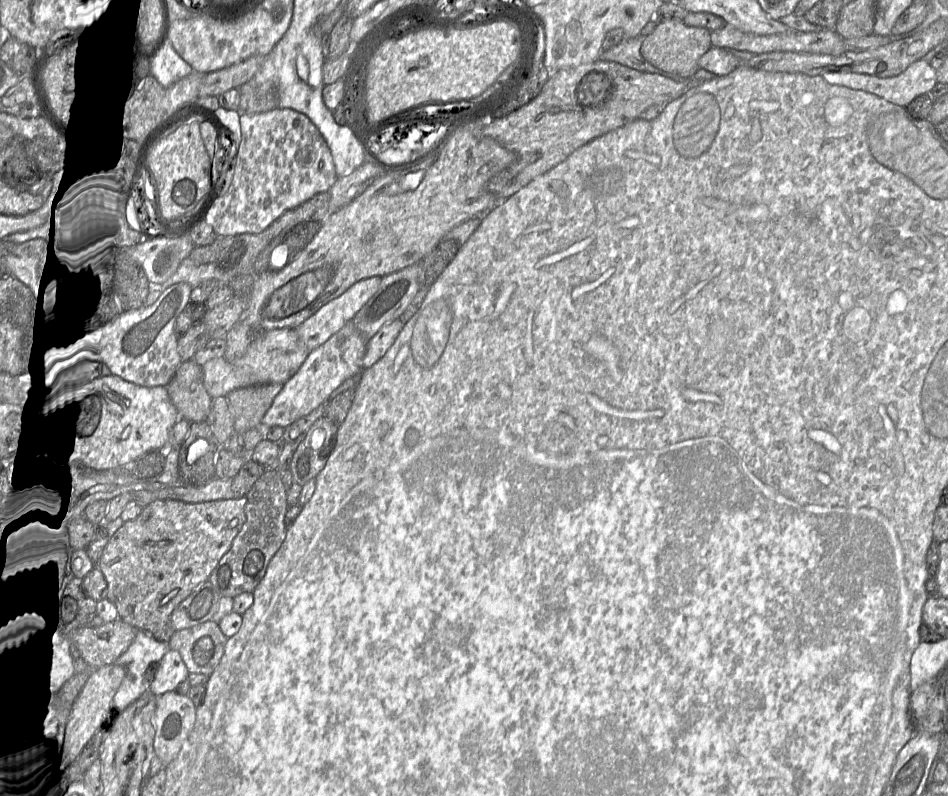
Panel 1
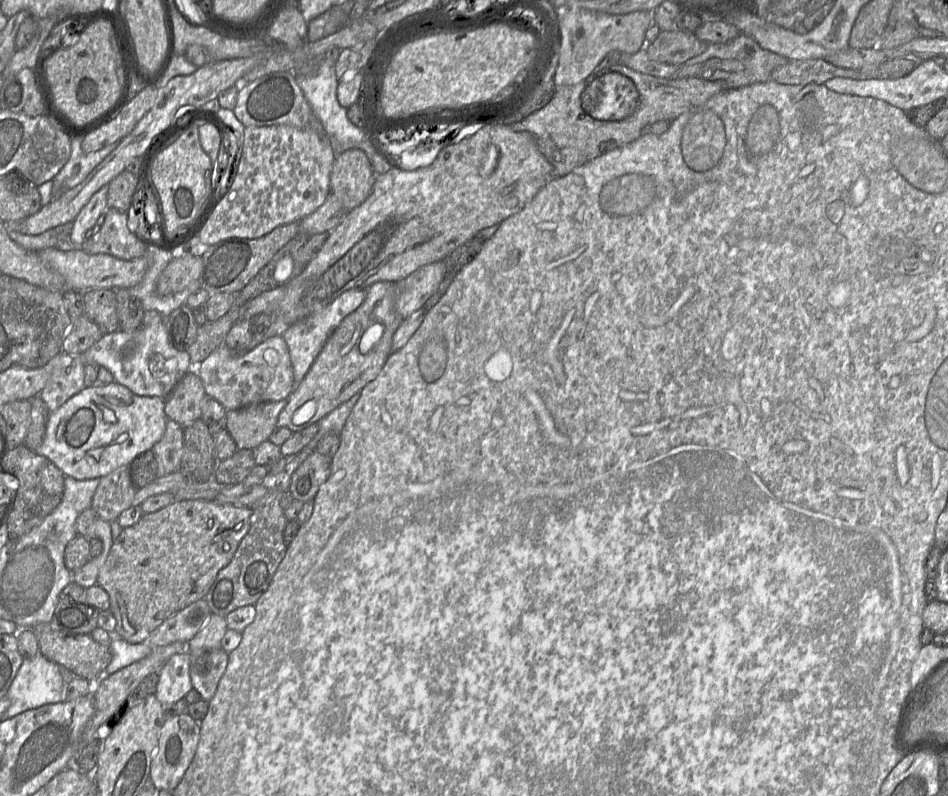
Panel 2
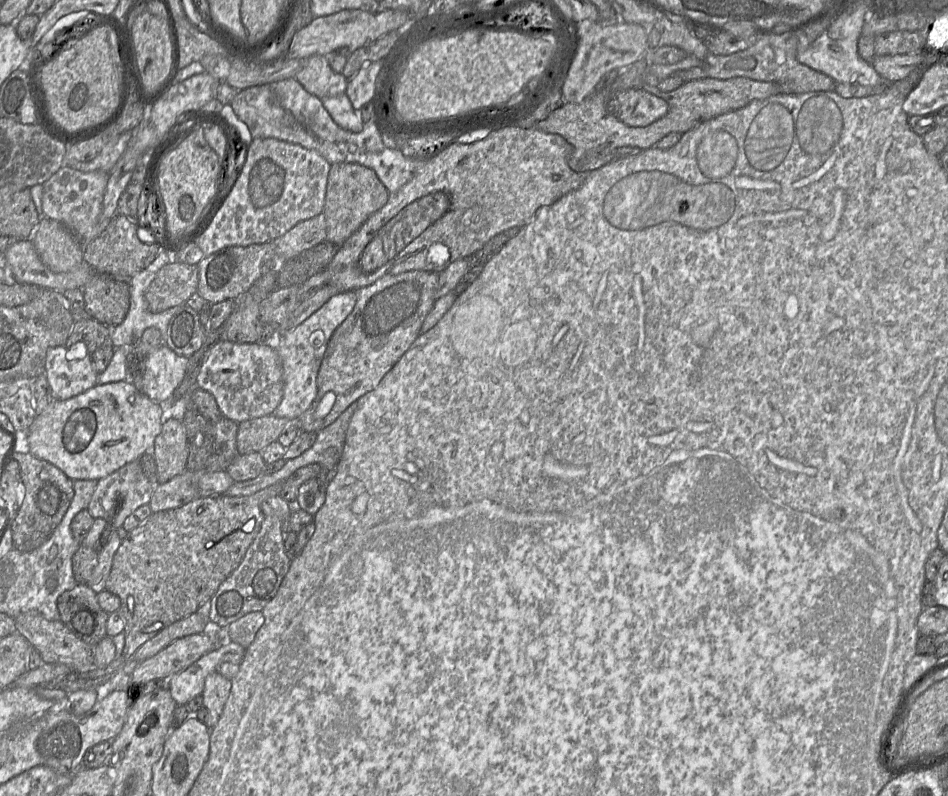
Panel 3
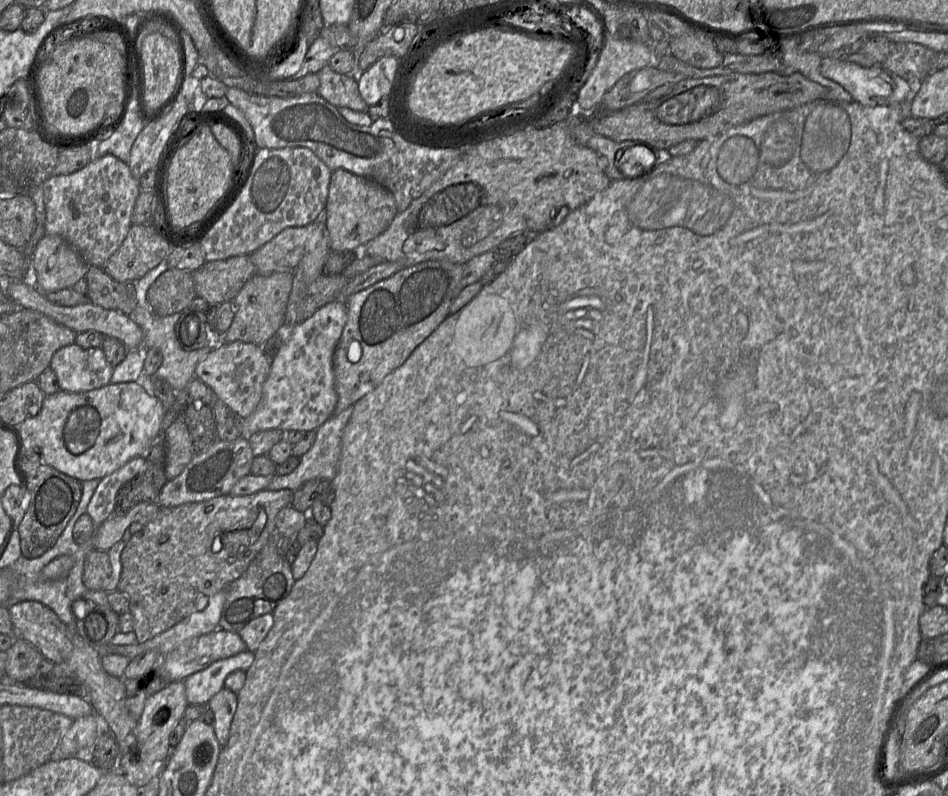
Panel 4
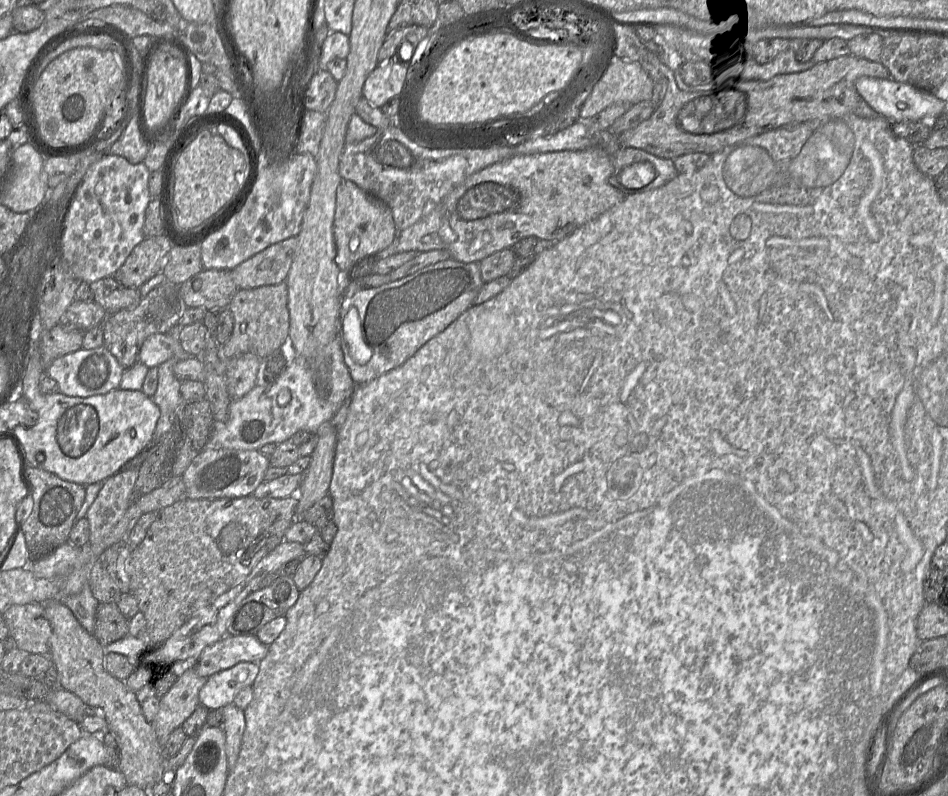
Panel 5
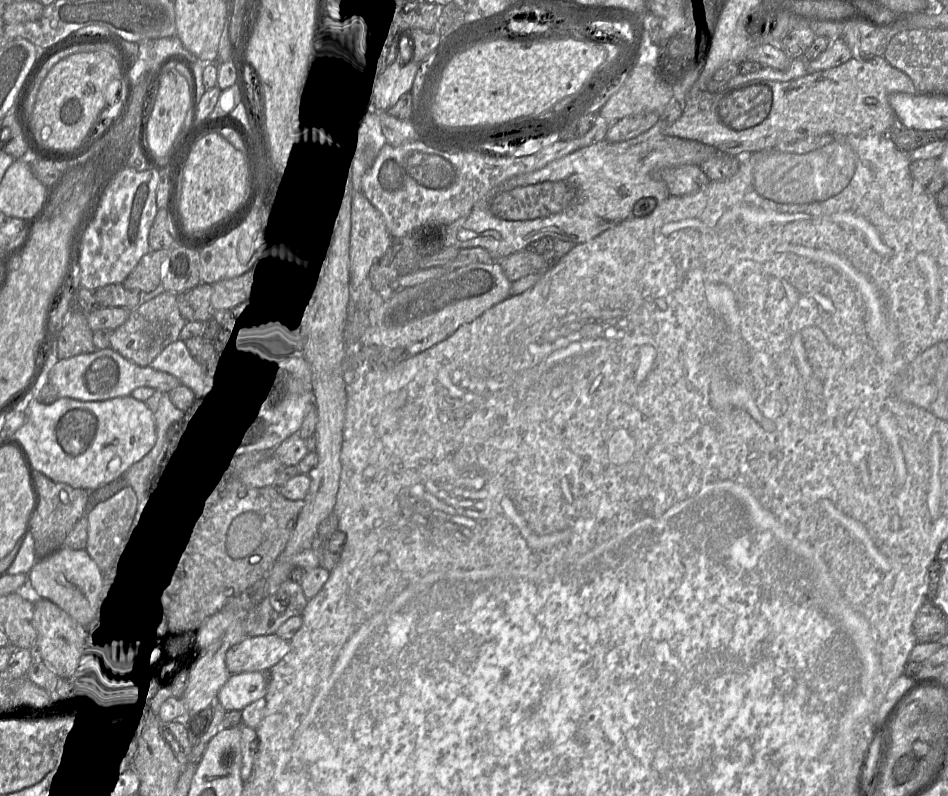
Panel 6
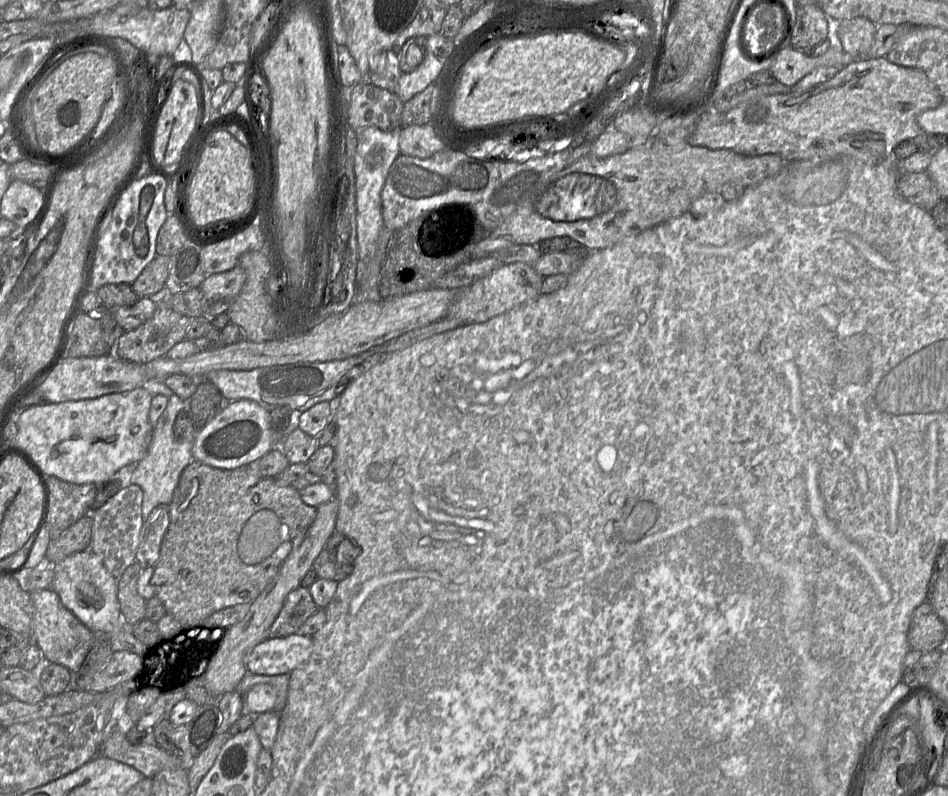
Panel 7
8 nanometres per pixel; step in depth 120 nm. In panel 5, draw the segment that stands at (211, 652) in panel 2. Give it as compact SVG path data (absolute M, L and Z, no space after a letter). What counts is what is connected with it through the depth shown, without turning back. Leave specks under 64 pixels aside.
M234 703L219 709L222 714L222 729L226 736L226 756L229 770L233 769L239 756L242 737L246 727L243 710Z

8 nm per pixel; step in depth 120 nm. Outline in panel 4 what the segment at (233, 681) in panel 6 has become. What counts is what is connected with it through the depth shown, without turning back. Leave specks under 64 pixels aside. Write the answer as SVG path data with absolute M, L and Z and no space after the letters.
M244 651L212 663L207 668L188 676L183 682L189 704L207 705L225 687L226 677L236 671L247 671L254 661L254 653Z

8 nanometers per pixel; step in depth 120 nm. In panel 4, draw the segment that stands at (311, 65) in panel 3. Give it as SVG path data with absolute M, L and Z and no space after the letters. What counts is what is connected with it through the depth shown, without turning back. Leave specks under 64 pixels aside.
M329 65L324 66L318 73L320 85L317 94L336 108L346 107L358 112L367 112L369 106L362 99L358 84L353 75L342 75L333 71Z

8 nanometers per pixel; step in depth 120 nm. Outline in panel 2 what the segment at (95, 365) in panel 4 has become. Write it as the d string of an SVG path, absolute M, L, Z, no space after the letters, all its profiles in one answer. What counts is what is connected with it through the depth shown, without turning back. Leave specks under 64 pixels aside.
M62 352L47 366L50 366L50 379L38 396L53 412L85 388L85 364L80 357Z

